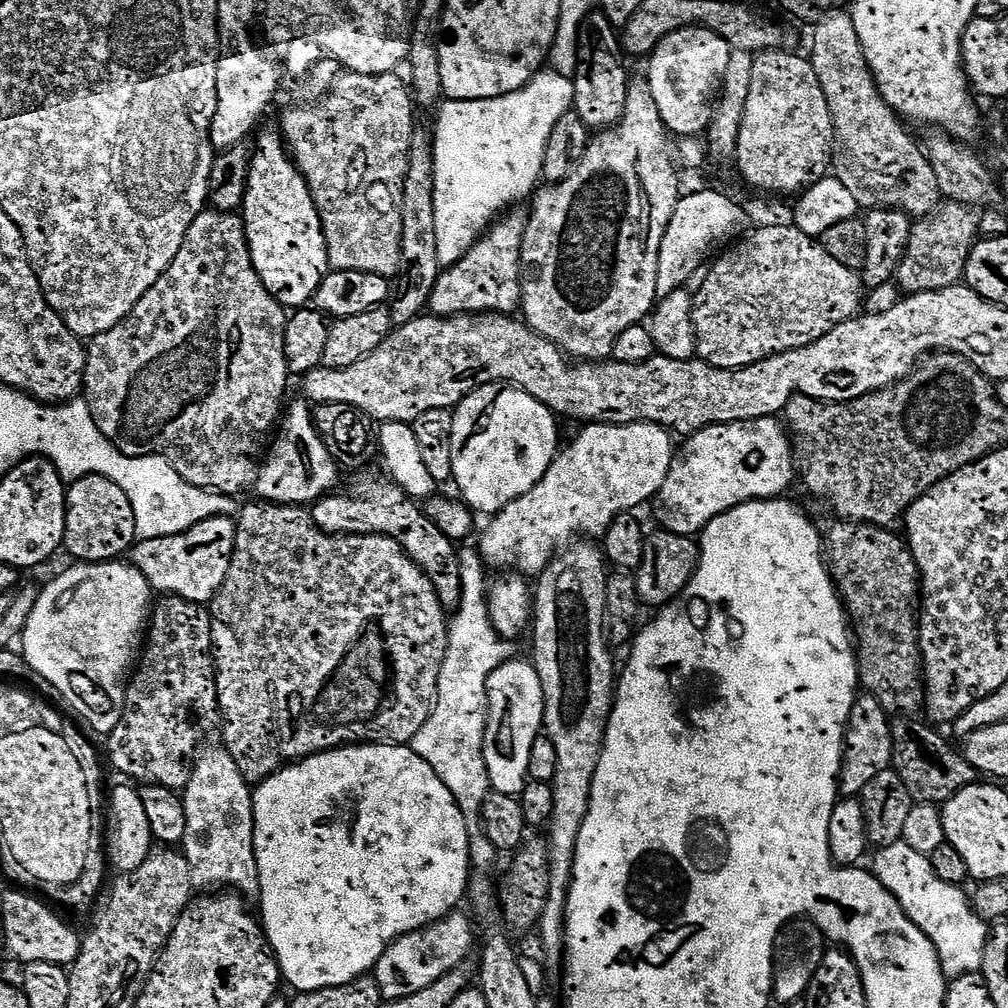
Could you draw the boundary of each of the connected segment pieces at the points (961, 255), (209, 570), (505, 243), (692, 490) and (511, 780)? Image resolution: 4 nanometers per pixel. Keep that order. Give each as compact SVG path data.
M945 201L931 218L921 219L895 274L894 280L899 285L899 291L911 294L953 287L963 277L964 263L972 253L972 245L977 243L979 216L971 205Z
M212 516L184 533L137 540L130 549L130 563L148 579L153 593L180 596L195 604L207 605L216 599L228 577L236 549L236 527L237 521L232 516Z
M520 210L509 211L503 219L493 223L457 264L441 271L428 300L427 307L431 315L466 316L486 312L512 314L521 307L524 295L524 235L528 229L529 213L516 211Z
M763 416L761 420L740 420L737 424L715 424L709 428L703 428L701 432L694 432L691 436L687 437L684 449L679 449L678 459L673 463L671 470L668 472L666 482L662 482L658 493L658 501L660 500L660 520L662 523L663 531L673 532L679 536L695 537L697 534L703 532L704 527L713 520L715 516L721 516L726 510L730 510L739 504L745 504L748 500L771 500L773 498L780 498L785 495L784 492L792 484L792 479L797 479L798 464L794 459L794 444L790 439L789 433L786 431L783 423L779 424L779 419L771 416Z
M509 658L488 679L488 730L484 734L484 761L492 792L519 797L530 783L530 752L544 728L544 692L533 661Z

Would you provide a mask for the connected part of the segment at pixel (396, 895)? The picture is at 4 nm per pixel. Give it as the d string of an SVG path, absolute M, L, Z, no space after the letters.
M349 744L342 748L332 748L328 752L320 752L317 756L307 756L305 760L297 760L296 763L281 768L273 776L268 776L255 785L252 793L252 813L254 814L254 850L256 851L256 861L258 862L258 874L260 875L258 901L260 900L260 910L264 914L264 916L262 915L262 927L269 943L272 945L272 951L275 952L276 960L280 964L283 979L287 983L292 983L296 987L295 991L297 993L317 992L323 988L340 988L343 984L351 984L353 980L367 977L375 969L376 963L382 958L384 951L397 938L416 932L418 929L426 927L427 924L438 922L443 916L453 915L459 909L456 907L459 906L460 900L462 904L465 899L470 875L470 867L468 868L468 832L470 832L470 826L465 822L462 810L458 806L454 794L450 794L446 782L442 782L442 778L438 778L436 771L410 746L403 744Z

